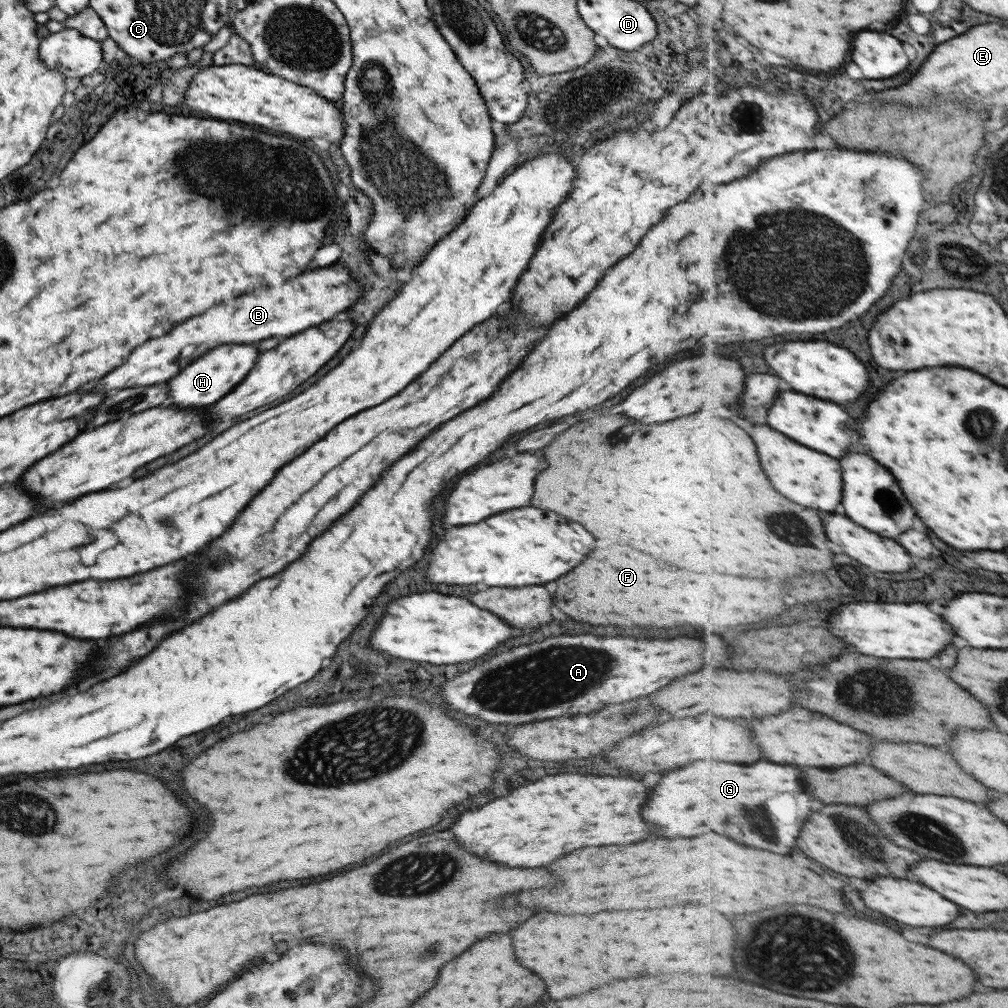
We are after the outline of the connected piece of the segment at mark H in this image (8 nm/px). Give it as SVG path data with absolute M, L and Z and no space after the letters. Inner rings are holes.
M233 344L233 348L217 346L215 352L209 350L205 356L197 358L187 368L183 368L171 382L167 382L167 404L185 408L185 410L213 404L215 400L225 396L237 382L241 382L245 378L245 374L251 370L255 358L257 358L257 350L253 346Z

